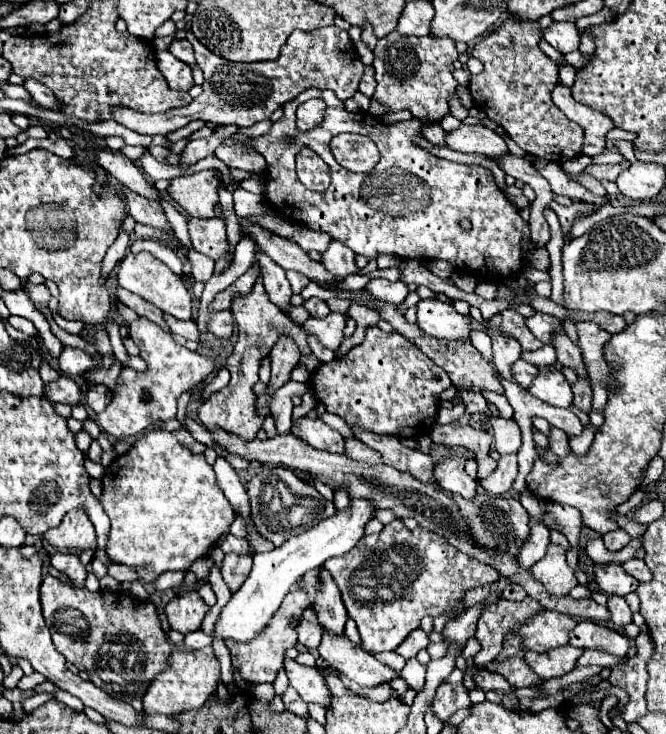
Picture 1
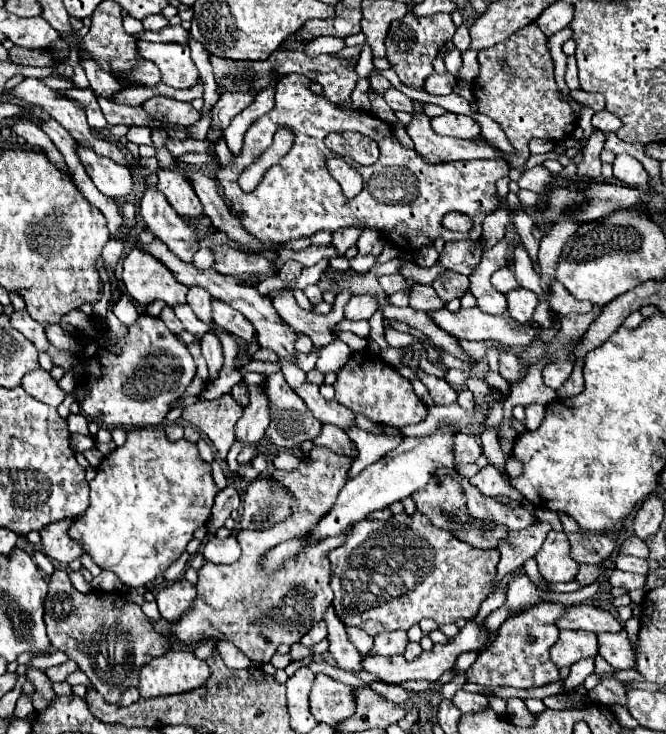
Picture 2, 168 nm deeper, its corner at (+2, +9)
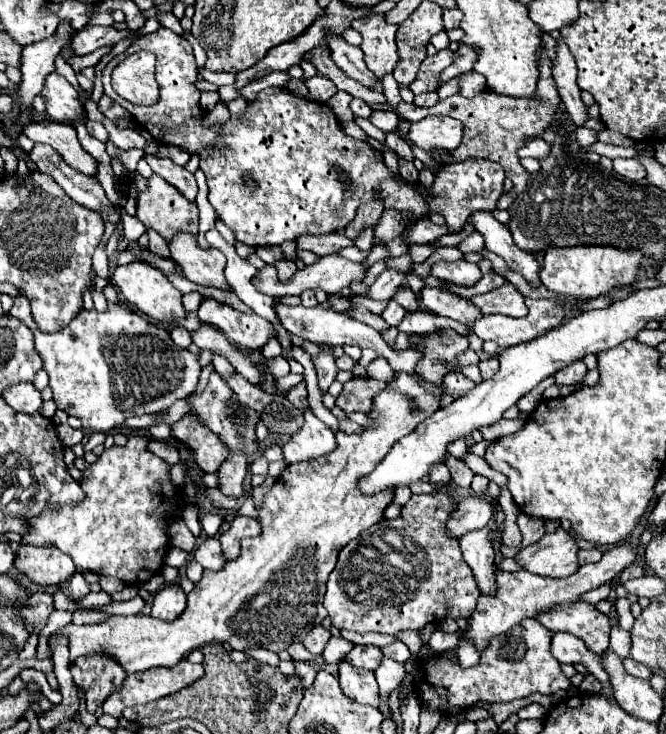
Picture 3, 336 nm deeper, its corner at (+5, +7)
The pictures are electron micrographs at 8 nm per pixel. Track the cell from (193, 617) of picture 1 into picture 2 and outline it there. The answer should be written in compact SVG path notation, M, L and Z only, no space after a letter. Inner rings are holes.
M179 579L157 591L155 601L159 605L159 613L167 621L177 621L185 609L189 609L195 601L195 587L187 579Z

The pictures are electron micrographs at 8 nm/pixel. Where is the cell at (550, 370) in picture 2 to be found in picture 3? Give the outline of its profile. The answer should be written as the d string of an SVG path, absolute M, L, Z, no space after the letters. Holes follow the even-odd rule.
M582 361L572 363L572 365L564 367L562 371L558 371L558 373L554 375L556 385L574 385L574 383L580 383L580 381L584 379L586 371L588 371L588 369L586 369L586 365L584 365Z

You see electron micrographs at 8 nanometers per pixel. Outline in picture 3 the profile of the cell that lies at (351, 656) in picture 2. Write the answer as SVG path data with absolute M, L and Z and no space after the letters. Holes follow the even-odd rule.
M346 659L338 661L338 679L346 695L358 699L360 703L378 707L378 685L372 671L352 667Z

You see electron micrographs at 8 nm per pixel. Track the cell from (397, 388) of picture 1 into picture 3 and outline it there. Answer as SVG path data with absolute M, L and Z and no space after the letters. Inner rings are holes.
M352 377L350 381L344 383L342 393L336 397L336 405L344 413L354 413L354 411L370 413L374 407L372 399L384 389L386 389L384 381L372 377Z

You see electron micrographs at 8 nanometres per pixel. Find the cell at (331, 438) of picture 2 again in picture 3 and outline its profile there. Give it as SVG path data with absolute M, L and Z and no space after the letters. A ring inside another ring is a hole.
M310 409L304 411L304 417L306 417L306 423L302 431L298 431L298 435L294 435L290 443L282 447L284 461L288 465L326 455L336 447L334 433L328 429L326 423L322 423Z

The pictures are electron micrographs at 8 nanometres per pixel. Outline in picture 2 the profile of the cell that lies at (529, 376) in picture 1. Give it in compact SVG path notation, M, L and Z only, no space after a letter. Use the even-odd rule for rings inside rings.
M501 353L501 357L499 357L499 375L503 379L507 379L507 381L519 379L521 365L519 365L517 355L513 355L513 353Z

